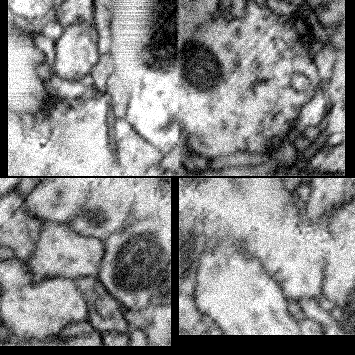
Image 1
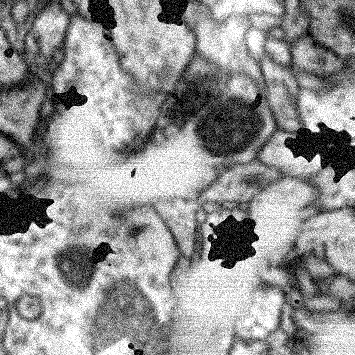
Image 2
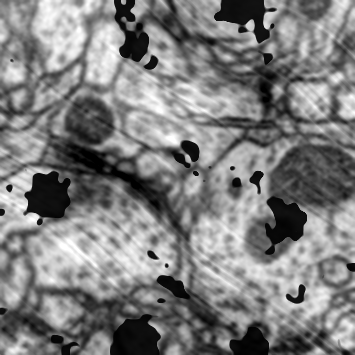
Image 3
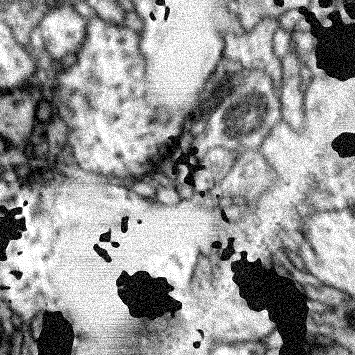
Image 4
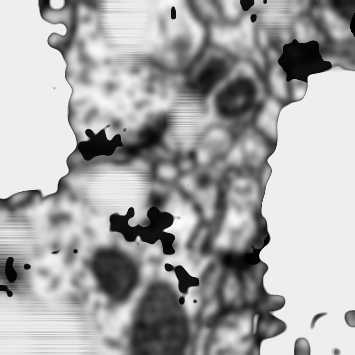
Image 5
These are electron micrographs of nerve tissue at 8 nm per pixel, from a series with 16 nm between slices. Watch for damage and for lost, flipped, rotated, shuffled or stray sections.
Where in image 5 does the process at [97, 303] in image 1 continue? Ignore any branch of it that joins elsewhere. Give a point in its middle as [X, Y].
[277, 78]

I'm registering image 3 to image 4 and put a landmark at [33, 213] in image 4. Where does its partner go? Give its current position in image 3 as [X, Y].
[240, 307]

